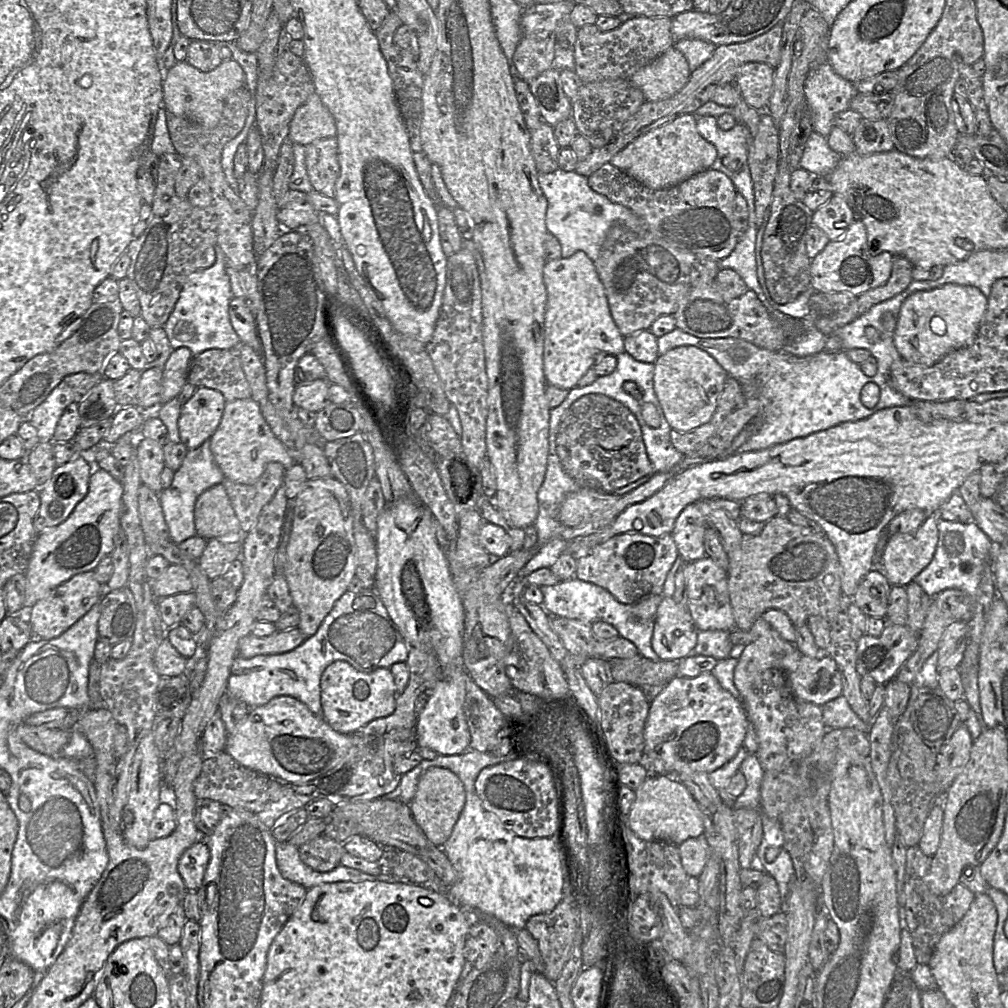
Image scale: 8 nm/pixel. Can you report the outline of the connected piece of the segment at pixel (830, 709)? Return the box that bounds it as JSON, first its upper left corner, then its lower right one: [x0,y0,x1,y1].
[821,695,871,734]

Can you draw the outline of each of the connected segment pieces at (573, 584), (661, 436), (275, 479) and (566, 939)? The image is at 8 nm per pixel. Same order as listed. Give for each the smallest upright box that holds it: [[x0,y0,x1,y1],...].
[[540,577,660,661],[634,415,684,473],[223,462,286,534],[525,897,579,982]]

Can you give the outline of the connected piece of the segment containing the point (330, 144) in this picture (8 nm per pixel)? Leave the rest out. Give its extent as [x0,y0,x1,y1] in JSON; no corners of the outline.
[305,137,339,197]

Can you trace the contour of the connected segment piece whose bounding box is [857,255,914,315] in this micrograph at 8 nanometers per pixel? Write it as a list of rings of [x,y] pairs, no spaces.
[[[893,255],[892,273],[888,281],[857,296],[858,312],[862,315],[873,305],[904,291],[912,282],[913,264],[904,256]]]

